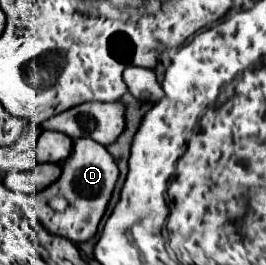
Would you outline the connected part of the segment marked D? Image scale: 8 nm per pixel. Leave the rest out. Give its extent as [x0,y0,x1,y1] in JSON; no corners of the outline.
[38,137,118,243]

